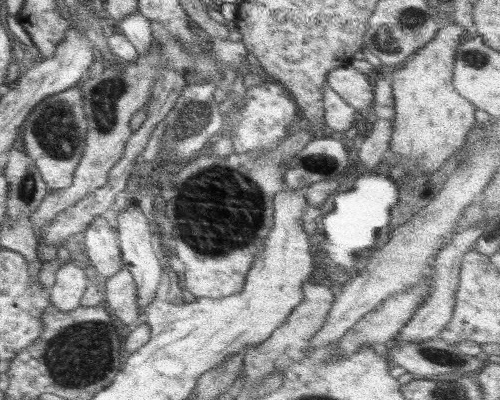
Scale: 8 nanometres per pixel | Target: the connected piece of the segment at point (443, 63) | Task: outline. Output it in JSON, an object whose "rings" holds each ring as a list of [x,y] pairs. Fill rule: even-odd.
{"rings":[[[451,21],[444,23],[427,45],[391,75],[396,112],[392,119],[390,149],[407,159],[409,165],[419,167],[424,175],[432,175],[462,148],[467,133],[477,123],[475,105],[459,95],[452,84],[455,54],[467,38],[467,29],[463,26]]]}

